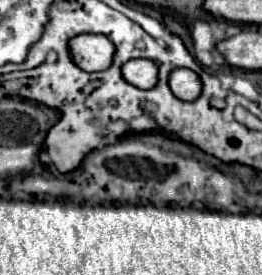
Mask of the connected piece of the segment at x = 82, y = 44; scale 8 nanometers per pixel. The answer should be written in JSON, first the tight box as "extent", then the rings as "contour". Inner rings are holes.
{"extent":[72,34,116,72],"contour":[[[80,34],[72,38],[72,60],[86,72],[98,72],[112,66],[116,46],[102,34]]]}

